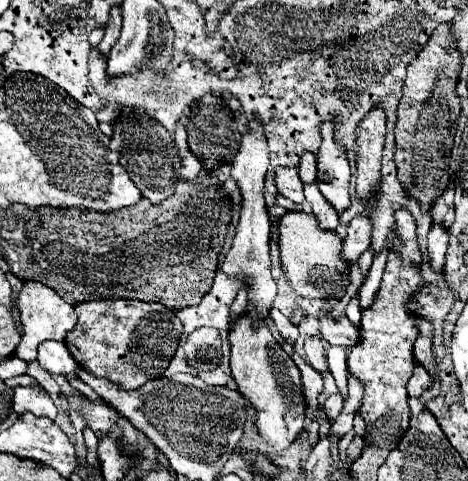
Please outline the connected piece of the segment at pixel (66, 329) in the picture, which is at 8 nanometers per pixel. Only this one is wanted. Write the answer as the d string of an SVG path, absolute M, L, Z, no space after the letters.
M25 282L21 294L19 294L19 314L23 318L23 336L21 336L21 342L19 346L15 348L15 356L25 360L25 362L31 362L37 358L37 346L45 340L57 340L57 342L63 342L65 336L75 328L77 324L77 318L75 314L71 314L71 304L67 304L55 290L43 286L41 282Z

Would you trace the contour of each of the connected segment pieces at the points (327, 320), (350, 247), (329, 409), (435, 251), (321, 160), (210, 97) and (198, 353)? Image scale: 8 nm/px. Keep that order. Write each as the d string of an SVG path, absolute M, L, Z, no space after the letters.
M327 312L319 316L319 324L321 324L321 336L335 346L343 346L343 348L353 348L353 344L359 342L359 328L355 324L351 324L349 318L339 318L333 320Z
M357 216L347 226L347 236L343 238L343 260L357 260L371 244L373 224L365 216Z
M341 392L331 394L331 396L323 402L323 410L327 412L327 418L329 418L329 420L335 420L335 418L339 416L341 406L343 406L343 396L341 396Z
M433 222L431 230L427 234L427 252L431 258L431 266L441 272L445 264L445 252L447 252L447 242L449 242L449 232L443 226L443 222Z
M337 118L321 124L321 146L317 152L317 186L321 194L333 204L337 212L343 212L351 204L349 196L349 162L347 150L335 140Z
M205 94L203 98L199 98L199 104L201 106L191 106L191 110L189 110L187 140L189 140L191 152L203 162L203 168L213 170L213 168L233 160L235 150L239 148L241 132L237 128L231 108L225 104L223 98L219 98L215 94Z
M197 328L185 342L187 364L195 370L215 370L221 364L221 336L215 328Z

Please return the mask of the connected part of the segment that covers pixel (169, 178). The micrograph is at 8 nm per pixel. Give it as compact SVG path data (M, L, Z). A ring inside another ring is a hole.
M141 110L123 112L113 122L111 150L119 152L119 164L127 170L129 178L135 182L135 186L141 190L145 198L159 204L173 194L175 182L179 180L181 158L177 154L173 136L159 122L155 122L149 114Z

